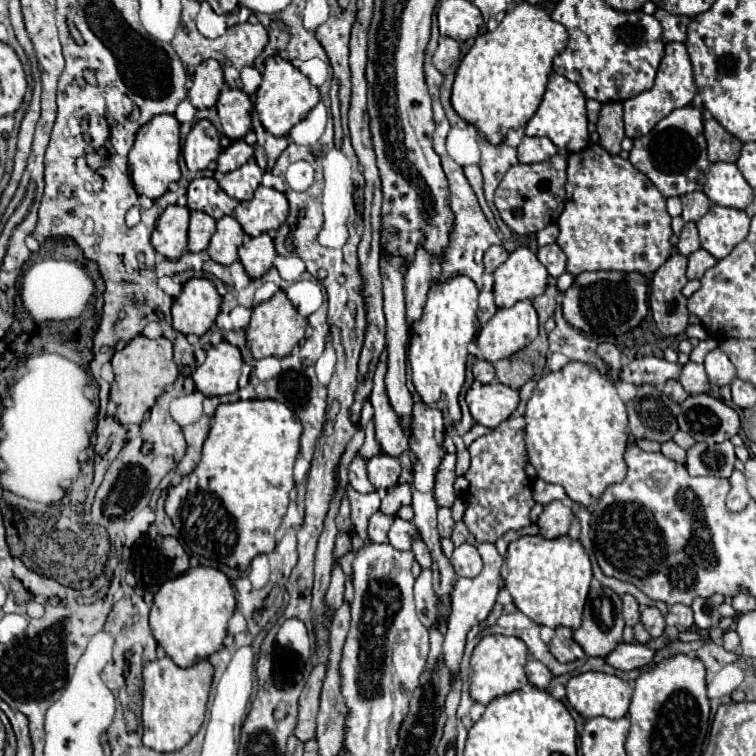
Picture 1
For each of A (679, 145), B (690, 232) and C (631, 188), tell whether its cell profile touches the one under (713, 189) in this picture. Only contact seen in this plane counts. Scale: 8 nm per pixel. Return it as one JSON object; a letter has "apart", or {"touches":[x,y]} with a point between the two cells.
{"A":{"touches":[705,176]},"B":"apart","C":"apart"}

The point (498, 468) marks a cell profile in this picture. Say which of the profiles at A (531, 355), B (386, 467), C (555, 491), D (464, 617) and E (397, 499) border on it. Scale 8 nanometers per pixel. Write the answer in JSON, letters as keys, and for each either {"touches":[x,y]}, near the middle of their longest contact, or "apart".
{"A":"apart","B":"apart","C":{"touches":[532,492]},"D":{"touches":[486,542]},"E":"apart"}

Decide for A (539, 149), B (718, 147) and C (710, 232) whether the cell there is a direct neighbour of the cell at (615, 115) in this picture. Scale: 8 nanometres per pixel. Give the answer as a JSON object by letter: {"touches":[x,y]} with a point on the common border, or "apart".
{"A":"apart","B":"apart","C":"apart"}

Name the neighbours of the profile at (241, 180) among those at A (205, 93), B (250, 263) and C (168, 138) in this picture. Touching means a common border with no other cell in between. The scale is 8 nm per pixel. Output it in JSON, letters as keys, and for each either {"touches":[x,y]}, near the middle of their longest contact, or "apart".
{"A":"apart","B":"apart","C":"apart"}

